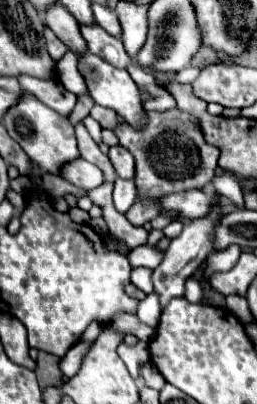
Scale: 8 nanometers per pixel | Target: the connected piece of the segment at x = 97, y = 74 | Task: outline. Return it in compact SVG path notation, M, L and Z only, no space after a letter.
M85 54L83 58L79 58L79 72L83 74L87 88L89 88L89 94L97 104L115 110L133 128L145 128L147 126L147 112L143 108L139 88L135 86L135 82L131 80L127 70L115 68L115 66L107 64L105 60L93 56L93 54Z

